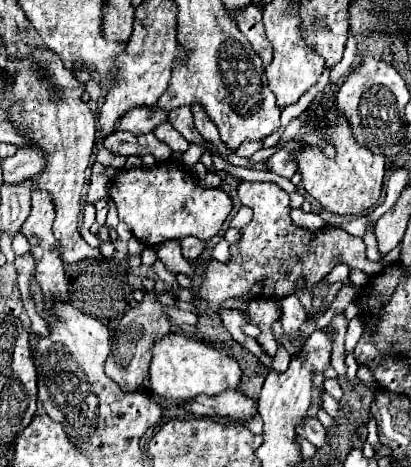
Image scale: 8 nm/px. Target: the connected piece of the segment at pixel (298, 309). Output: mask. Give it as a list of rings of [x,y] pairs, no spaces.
[[[288,296],[282,300],[282,316],[280,316],[280,324],[282,324],[282,338],[288,338],[292,332],[296,332],[304,322],[308,320],[302,302],[296,296]]]

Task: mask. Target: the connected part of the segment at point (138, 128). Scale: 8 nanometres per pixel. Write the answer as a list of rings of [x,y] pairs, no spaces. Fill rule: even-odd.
[[[132,108],[128,110],[122,120],[116,122],[116,130],[122,130],[122,132],[132,132],[134,136],[138,134],[146,134],[146,132],[152,132],[156,124],[160,124],[162,120],[166,120],[166,112],[162,110],[156,110],[156,112],[150,112],[148,108]]]

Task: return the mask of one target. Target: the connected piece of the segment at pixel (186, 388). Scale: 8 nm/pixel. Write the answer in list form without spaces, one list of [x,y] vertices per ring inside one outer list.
[[[166,334],[152,348],[150,388],[168,404],[182,406],[200,394],[216,396],[224,390],[238,390],[242,384],[242,368],[232,356],[226,356],[200,340],[182,334]]]

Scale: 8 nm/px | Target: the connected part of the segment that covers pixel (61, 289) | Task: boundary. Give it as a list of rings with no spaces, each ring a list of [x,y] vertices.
[[[32,192],[32,210],[28,220],[22,226],[22,234],[28,238],[32,246],[32,256],[36,258],[36,282],[48,300],[64,300],[68,302],[68,280],[64,274],[64,260],[60,260],[60,242],[52,234],[52,220],[56,218],[56,208],[52,208],[52,200],[48,200],[48,192]]]

